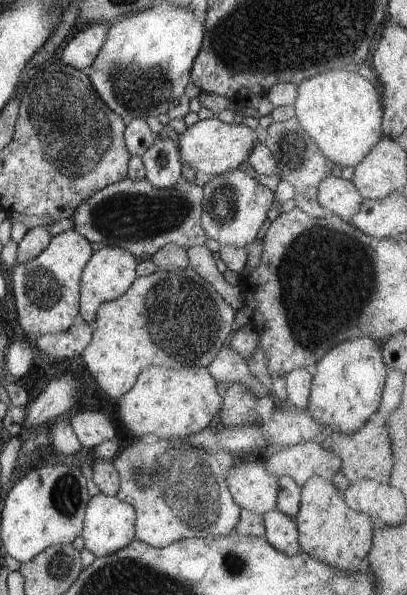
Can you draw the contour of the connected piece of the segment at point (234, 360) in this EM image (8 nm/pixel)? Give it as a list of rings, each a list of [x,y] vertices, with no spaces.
[[[222,346],[216,357],[207,365],[210,375],[218,382],[243,383],[260,399],[268,394],[256,376],[250,373],[243,355],[228,346]]]

